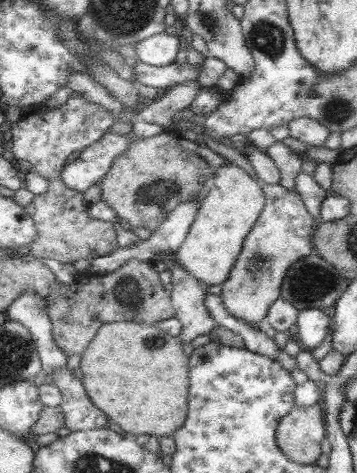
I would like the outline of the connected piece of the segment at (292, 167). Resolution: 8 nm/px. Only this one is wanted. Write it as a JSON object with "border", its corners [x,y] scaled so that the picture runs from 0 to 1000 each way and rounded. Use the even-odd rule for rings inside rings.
{"border":[[[770,300],[745,323],[784,357],[790,376],[784,389],[807,400],[826,400],[826,374],[849,364],[849,328],[793,302]]]}

